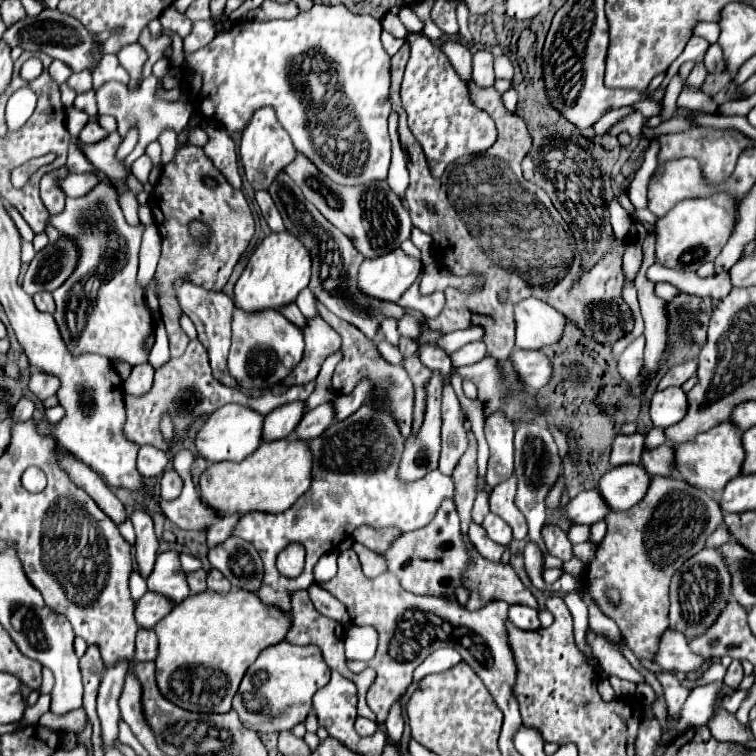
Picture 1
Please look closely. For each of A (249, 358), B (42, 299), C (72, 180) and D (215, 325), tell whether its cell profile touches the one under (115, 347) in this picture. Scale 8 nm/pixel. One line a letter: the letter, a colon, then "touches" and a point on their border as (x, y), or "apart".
A: apart
B: touches (54, 302)
C: touches (84, 195)
D: apart

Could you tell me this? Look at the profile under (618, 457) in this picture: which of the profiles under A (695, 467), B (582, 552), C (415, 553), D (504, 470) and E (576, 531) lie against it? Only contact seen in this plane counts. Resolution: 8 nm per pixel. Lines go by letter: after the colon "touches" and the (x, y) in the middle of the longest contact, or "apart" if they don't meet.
A: apart
B: apart
C: apart
D: apart
E: apart

